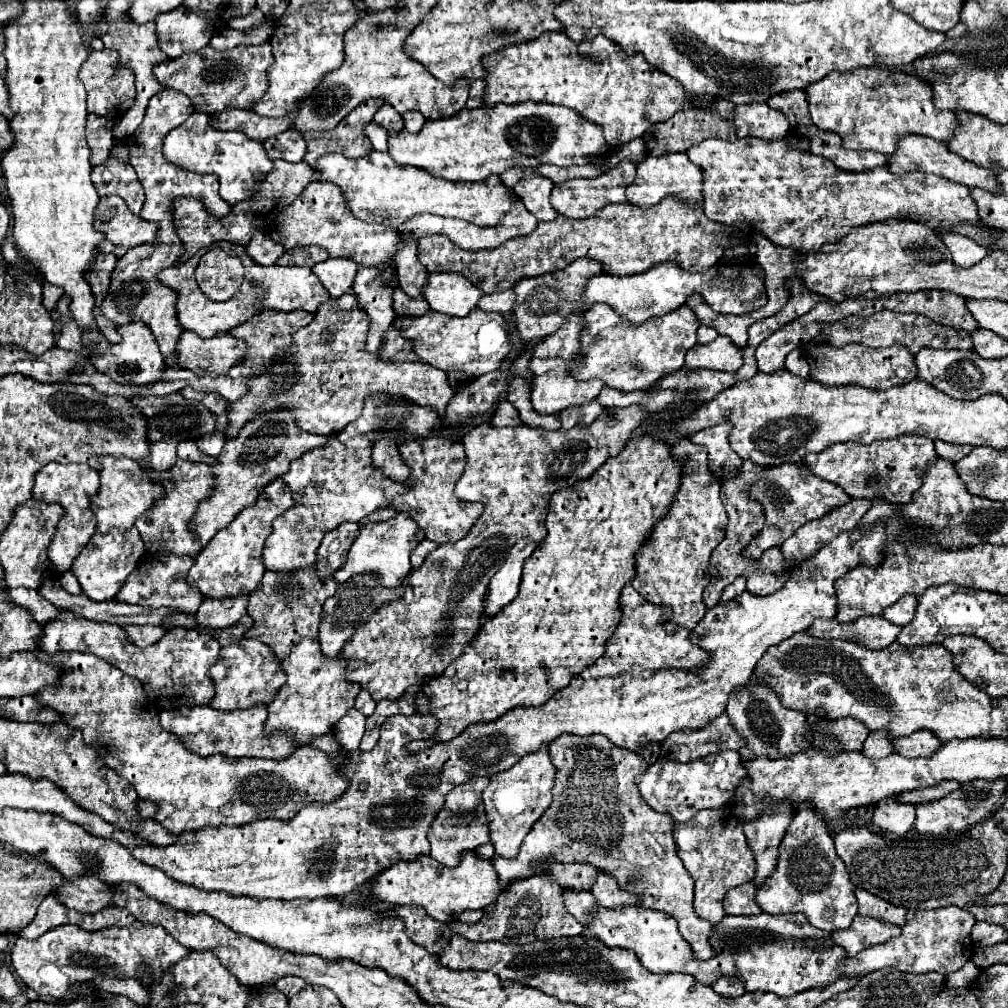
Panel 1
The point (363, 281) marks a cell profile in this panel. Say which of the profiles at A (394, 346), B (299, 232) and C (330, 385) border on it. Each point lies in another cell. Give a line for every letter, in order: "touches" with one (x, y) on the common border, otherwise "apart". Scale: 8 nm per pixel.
A: touches (384, 340)
B: touches (377, 269)
C: touches (368, 320)

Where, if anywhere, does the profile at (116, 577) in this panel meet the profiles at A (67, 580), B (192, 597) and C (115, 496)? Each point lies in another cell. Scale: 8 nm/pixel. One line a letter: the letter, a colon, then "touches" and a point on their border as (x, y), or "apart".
A: touches (76, 580)
B: touches (129, 574)
C: touches (115, 528)

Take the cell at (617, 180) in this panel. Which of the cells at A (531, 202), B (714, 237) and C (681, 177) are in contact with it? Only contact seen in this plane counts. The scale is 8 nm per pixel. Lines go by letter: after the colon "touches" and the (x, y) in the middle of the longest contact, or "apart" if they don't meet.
A: touches (550, 201)
B: touches (591, 214)
C: touches (631, 182)

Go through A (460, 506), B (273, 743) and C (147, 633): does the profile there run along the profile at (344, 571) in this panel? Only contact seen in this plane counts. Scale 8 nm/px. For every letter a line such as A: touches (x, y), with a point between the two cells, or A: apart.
A: touches (413, 521)
B: apart
C: apart

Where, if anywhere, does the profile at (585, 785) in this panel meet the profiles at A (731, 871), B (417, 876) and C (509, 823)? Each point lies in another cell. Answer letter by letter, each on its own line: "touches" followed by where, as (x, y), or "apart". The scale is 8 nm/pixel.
A: touches (690, 876)
B: touches (496, 874)
C: touches (541, 814)

